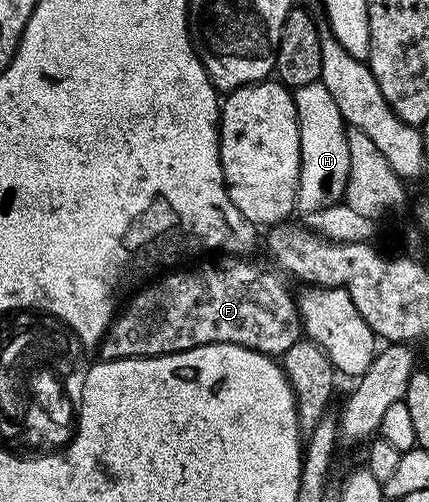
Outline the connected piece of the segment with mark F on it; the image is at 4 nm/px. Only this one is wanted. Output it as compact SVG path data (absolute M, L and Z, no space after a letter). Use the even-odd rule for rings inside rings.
M212 257L209 259L212 259L209 263L200 263L197 267L185 266L183 269L169 270L155 281L141 286L119 308L116 318L112 320L107 333L100 340L99 358L104 361L153 359L159 355L182 353L211 343L242 345L263 355L284 356L286 349L290 349L290 345L294 345L302 337L300 308L294 295L288 292L287 285L274 272L251 263L251 258Z

